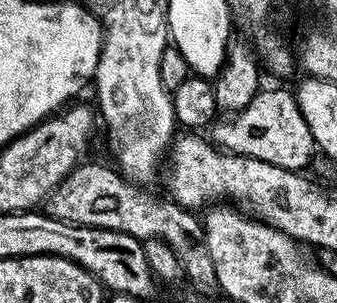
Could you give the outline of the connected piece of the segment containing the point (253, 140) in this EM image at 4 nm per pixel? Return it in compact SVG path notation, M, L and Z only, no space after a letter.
M262 88L255 99L243 107L241 113L236 114L232 120L221 120L211 129L212 140L220 148L237 153L240 157L263 159L263 163L271 163L275 167L294 171L308 170L309 160L315 154L311 127L307 127L307 119L303 117L297 98L290 90L288 93L285 89Z

